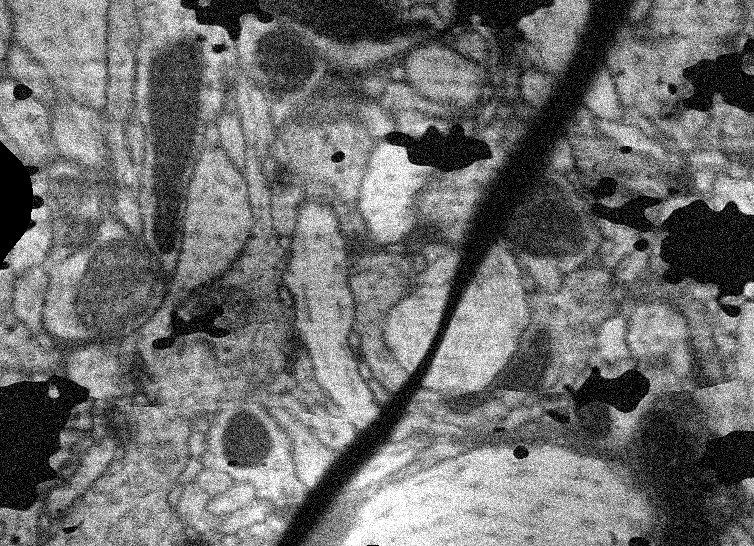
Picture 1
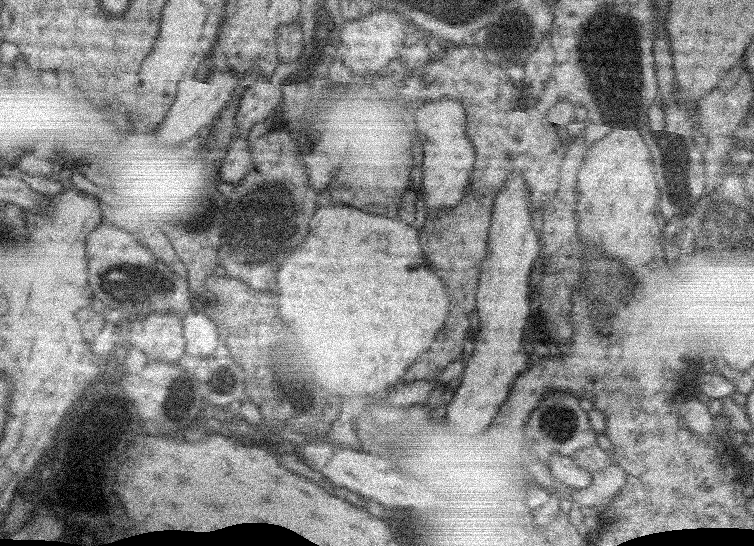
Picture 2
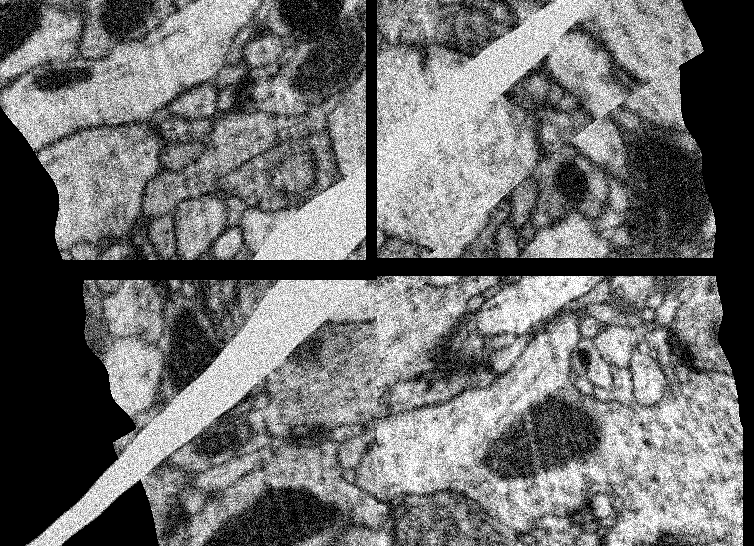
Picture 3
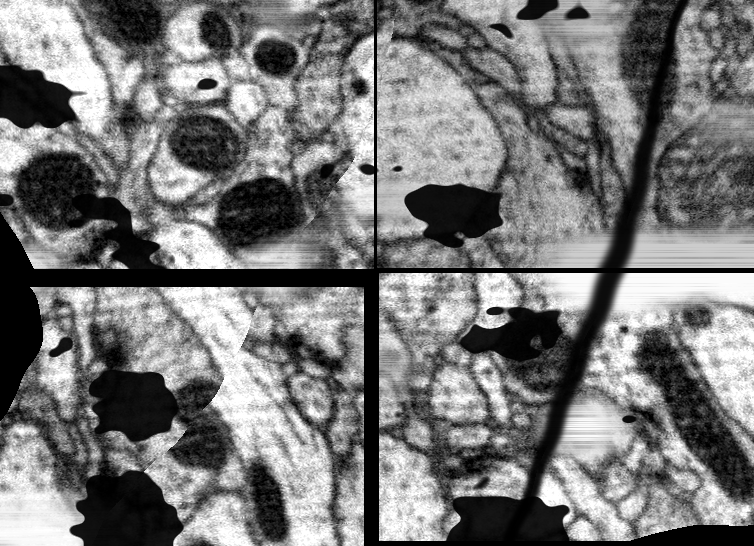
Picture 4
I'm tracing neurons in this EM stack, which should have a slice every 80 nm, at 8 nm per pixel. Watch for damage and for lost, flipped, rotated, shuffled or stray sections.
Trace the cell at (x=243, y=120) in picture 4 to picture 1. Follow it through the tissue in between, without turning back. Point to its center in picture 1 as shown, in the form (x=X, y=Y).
(x=611, y=338)

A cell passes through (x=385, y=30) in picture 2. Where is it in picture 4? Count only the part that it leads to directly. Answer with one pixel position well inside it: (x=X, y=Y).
(x=455, y=397)

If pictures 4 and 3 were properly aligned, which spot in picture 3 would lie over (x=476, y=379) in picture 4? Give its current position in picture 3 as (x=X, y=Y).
(x=219, y=230)

